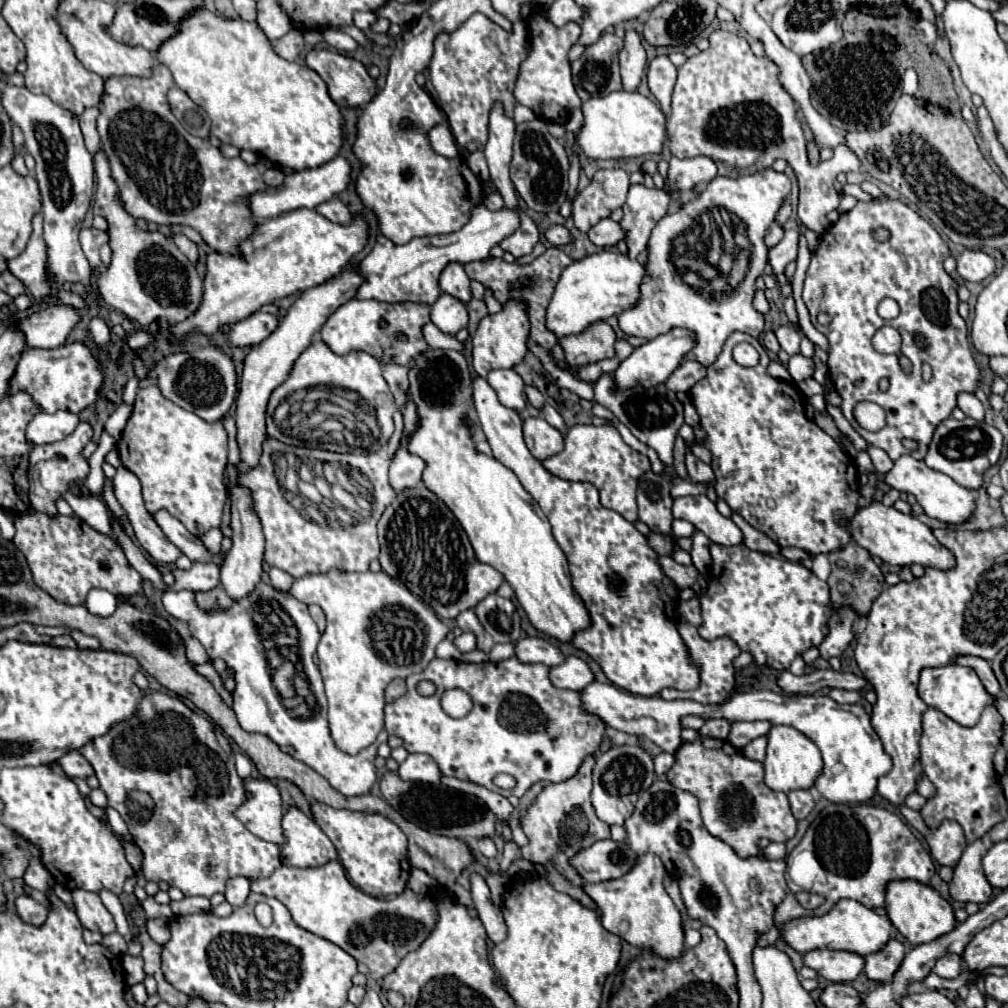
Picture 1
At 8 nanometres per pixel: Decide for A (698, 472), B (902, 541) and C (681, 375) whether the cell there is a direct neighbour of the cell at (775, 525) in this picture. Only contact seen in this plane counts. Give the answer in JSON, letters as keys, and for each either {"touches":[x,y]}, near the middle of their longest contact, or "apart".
{"A":{"touches":[713,473]},"B":{"touches":[851,520]},"C":{"touches":[698,381]}}

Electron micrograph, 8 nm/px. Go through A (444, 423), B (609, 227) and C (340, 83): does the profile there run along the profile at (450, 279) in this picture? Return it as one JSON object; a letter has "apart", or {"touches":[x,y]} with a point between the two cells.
{"A":"apart","B":"apart","C":"apart"}

